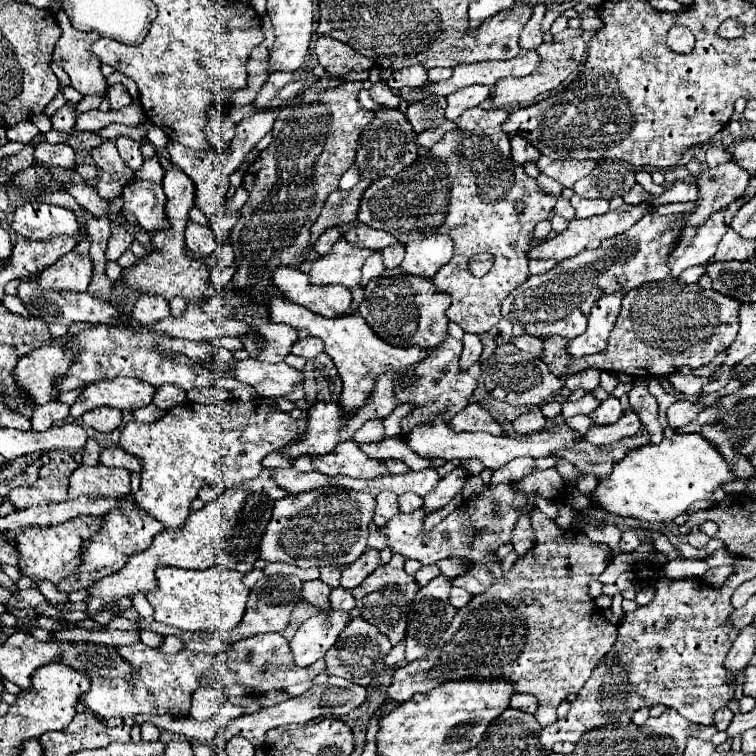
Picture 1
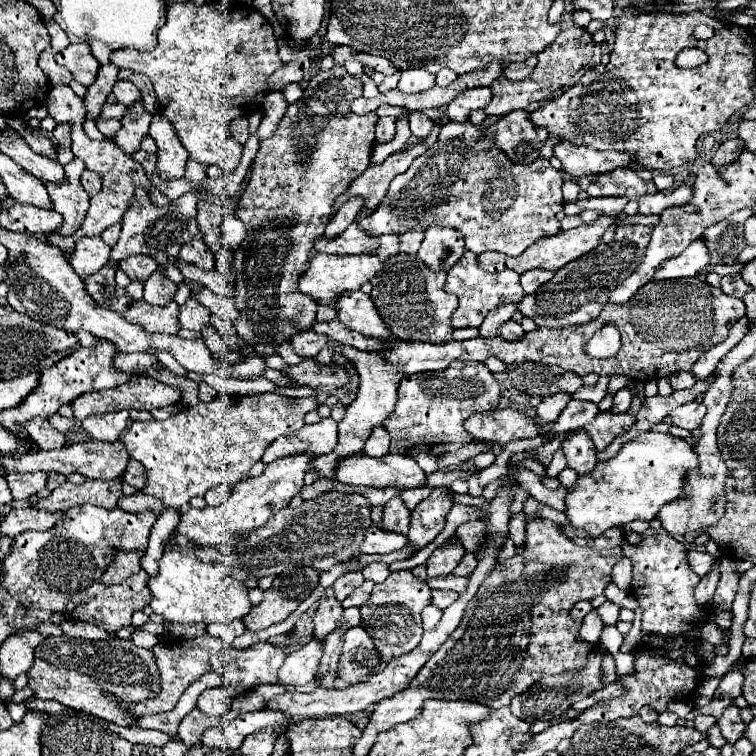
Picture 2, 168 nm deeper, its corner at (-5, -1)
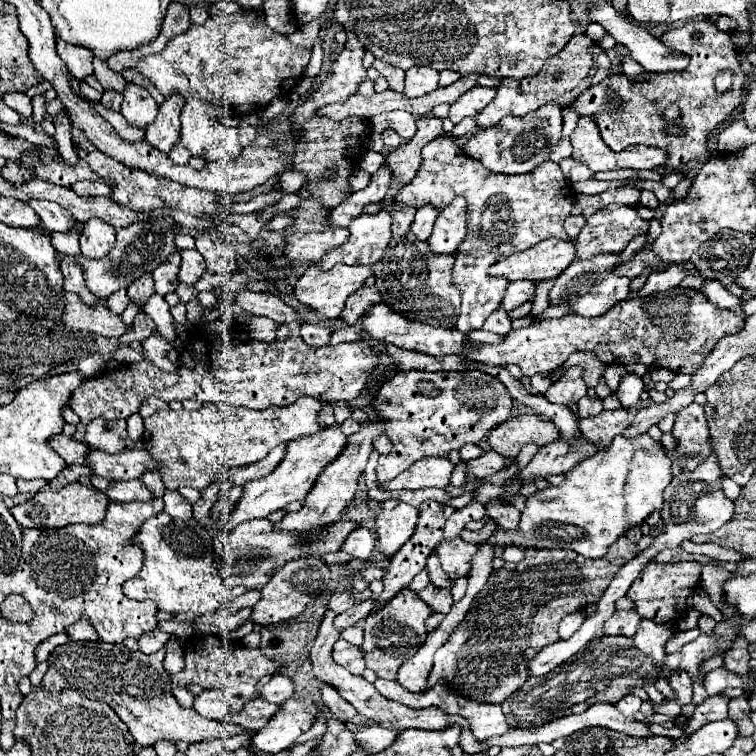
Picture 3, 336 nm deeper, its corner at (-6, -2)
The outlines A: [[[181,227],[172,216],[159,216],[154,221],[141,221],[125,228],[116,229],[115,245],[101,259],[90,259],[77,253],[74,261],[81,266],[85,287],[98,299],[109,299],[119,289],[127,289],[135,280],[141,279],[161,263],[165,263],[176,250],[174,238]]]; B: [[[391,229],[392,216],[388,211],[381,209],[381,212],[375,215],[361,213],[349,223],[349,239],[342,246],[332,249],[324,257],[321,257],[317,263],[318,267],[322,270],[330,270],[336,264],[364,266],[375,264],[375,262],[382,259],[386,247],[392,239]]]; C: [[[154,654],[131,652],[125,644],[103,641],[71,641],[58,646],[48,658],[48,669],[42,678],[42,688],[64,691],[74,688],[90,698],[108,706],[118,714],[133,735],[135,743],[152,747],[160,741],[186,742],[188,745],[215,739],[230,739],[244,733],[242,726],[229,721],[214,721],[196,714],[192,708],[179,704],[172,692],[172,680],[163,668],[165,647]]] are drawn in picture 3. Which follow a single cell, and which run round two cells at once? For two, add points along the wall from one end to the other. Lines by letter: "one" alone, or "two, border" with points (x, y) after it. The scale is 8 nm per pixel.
A: one
B: one
C: one

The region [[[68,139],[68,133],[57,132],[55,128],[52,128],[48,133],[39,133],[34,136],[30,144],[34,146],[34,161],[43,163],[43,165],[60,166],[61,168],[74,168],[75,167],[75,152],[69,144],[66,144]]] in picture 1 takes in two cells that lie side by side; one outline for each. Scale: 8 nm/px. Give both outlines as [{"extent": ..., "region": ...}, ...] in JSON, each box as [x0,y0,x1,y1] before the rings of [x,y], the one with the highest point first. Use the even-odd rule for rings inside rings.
[{"extent":[30,128,68,146],"region":[[[52,128],[48,133],[39,133],[37,136],[34,136],[33,140],[31,140],[30,144],[32,146],[36,146],[37,144],[41,144],[41,142],[49,142],[50,144],[59,144],[65,143],[68,139],[68,133],[57,132],[55,128]]]},{"extent":[34,142,75,169],"region":[[[41,142],[34,146],[34,161],[70,169],[75,167],[75,152],[66,143]]]}]

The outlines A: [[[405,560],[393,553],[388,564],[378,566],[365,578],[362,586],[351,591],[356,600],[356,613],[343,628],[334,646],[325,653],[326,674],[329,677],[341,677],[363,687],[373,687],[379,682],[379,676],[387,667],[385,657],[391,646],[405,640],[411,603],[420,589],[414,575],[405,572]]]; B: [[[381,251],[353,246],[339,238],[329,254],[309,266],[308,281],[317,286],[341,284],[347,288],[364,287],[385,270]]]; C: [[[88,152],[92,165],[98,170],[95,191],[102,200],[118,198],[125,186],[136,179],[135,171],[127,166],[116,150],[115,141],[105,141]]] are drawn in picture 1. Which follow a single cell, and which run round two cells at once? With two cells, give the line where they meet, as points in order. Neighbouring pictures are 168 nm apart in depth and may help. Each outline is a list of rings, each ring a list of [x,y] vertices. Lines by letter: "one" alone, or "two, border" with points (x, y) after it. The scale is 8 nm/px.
A: two, border (355, 613), (366, 619), (391, 645)
B: two, border (372, 251), (361, 268), (360, 285)
C: one

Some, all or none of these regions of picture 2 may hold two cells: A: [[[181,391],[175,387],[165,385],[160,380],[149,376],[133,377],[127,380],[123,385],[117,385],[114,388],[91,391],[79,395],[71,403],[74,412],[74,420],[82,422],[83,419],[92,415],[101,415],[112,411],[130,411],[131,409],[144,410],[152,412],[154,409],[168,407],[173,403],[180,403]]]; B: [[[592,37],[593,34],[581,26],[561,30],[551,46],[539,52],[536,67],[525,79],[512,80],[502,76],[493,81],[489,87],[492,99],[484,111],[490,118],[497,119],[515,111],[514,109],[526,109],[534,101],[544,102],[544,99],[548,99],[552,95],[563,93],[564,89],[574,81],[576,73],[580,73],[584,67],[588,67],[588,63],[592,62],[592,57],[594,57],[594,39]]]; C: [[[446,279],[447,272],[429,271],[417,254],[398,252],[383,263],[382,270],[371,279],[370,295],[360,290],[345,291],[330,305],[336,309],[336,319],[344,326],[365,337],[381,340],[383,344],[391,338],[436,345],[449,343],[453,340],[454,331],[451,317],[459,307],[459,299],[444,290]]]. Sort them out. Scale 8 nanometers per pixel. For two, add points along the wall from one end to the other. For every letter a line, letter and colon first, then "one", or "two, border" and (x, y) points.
A: one
B: one
C: two, border (370, 295), (371, 301), (391, 337)

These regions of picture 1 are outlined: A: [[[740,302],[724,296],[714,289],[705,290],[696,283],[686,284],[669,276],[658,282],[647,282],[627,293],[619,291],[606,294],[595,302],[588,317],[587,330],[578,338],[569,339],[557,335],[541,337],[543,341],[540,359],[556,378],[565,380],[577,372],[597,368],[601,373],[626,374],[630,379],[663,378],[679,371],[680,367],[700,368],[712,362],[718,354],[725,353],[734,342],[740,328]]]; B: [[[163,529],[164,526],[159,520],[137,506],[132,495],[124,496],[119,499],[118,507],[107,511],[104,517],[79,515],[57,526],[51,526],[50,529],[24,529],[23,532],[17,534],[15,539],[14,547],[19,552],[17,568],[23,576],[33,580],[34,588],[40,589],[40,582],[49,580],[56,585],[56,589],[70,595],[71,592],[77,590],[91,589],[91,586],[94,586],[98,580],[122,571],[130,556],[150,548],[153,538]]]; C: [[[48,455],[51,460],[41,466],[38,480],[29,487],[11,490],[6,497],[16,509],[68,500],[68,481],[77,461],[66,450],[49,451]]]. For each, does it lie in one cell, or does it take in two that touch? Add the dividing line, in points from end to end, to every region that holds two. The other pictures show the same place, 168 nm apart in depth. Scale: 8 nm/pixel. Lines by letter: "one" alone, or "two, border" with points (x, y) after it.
A: two, border (624, 293), (614, 326), (602, 351), (572, 357), (566, 351), (569, 341)
B: two, border (103, 517), (100, 529), (82, 546), (81, 565), (74, 573), (69, 574), (56, 585)
C: one

